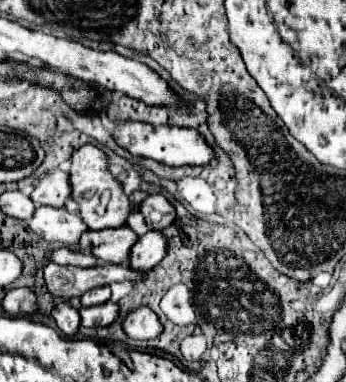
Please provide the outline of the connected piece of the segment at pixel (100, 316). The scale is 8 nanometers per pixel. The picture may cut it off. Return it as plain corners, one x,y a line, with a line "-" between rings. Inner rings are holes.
105,301
103,305
81,307
79,313
81,313
81,325
85,325
85,327
93,327
93,325
107,327
107,325
111,325
117,319
119,307
113,301

